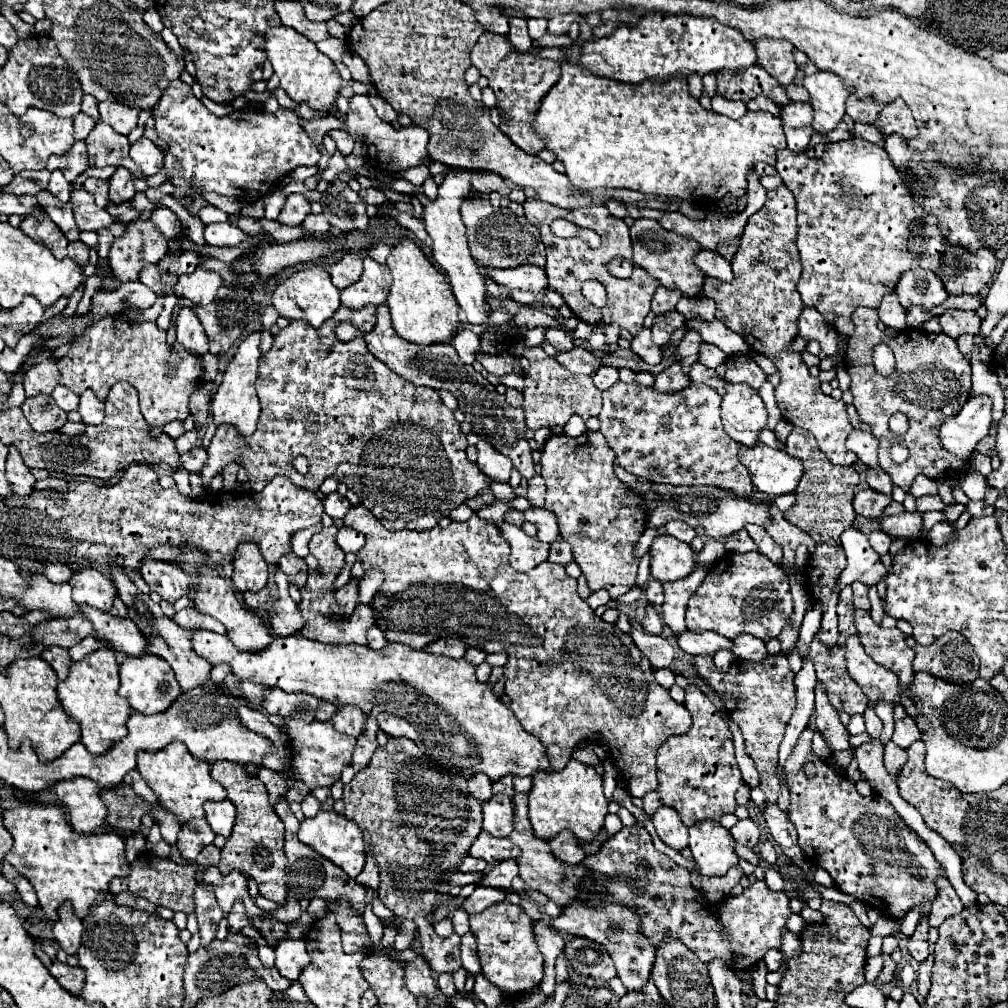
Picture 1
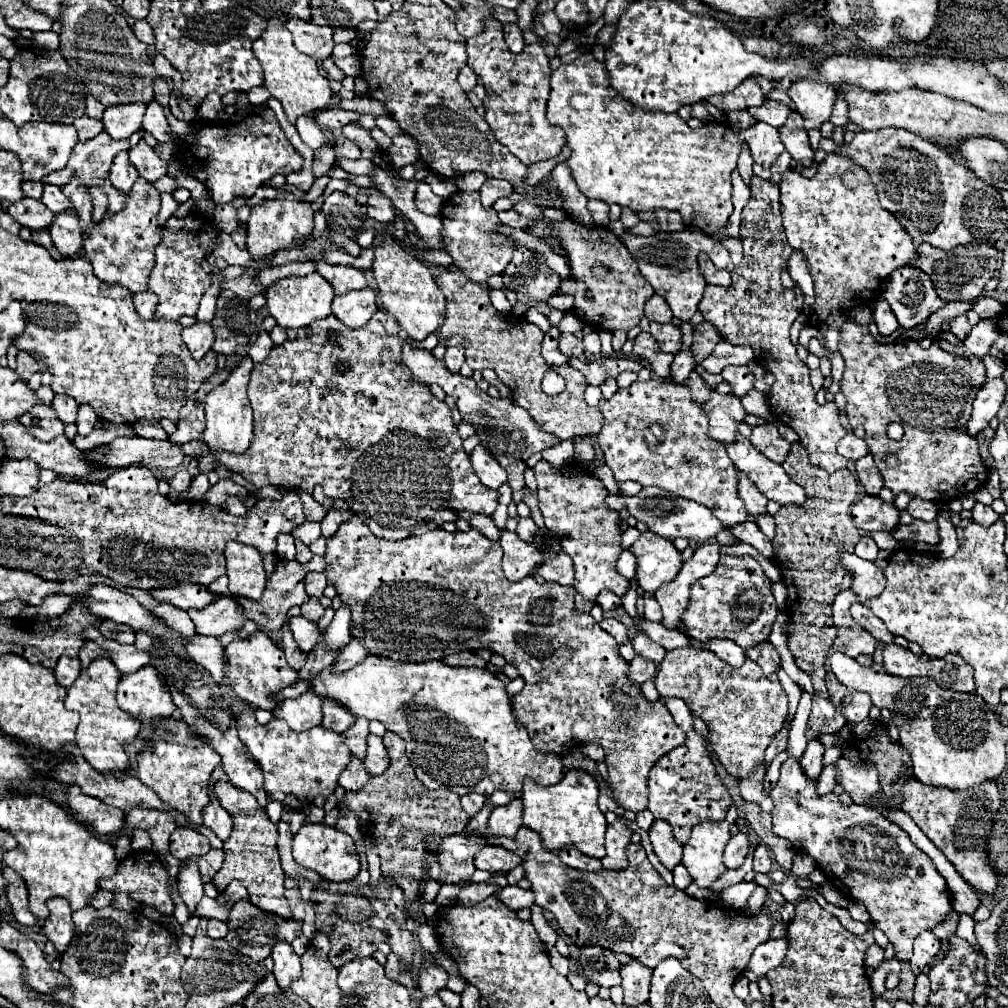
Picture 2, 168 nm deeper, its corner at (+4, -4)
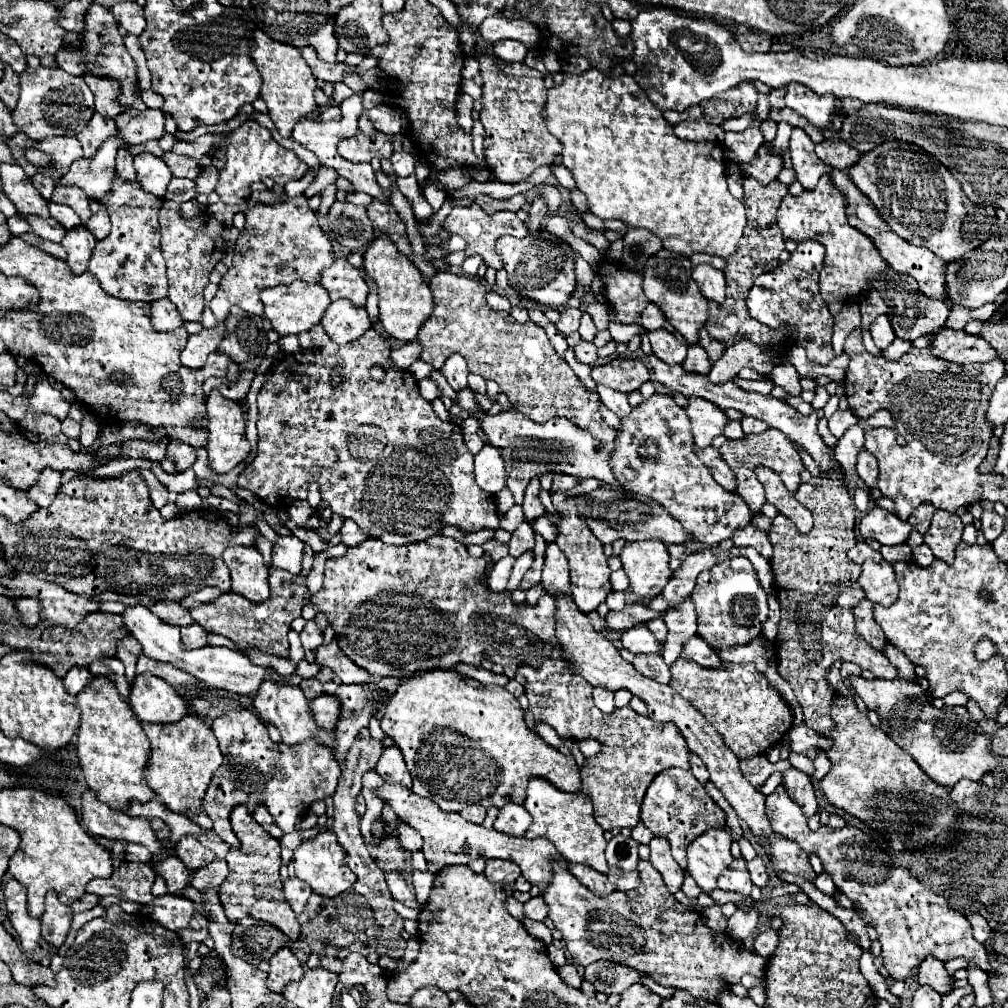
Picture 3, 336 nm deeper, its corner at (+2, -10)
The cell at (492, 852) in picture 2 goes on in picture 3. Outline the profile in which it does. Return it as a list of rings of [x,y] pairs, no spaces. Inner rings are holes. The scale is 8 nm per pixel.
[[[492,858],[492,860],[486,860],[484,876],[490,882],[496,882],[496,884],[504,884],[506,886],[506,884],[514,884],[514,880],[520,876],[520,870],[518,870],[518,864],[516,862]]]

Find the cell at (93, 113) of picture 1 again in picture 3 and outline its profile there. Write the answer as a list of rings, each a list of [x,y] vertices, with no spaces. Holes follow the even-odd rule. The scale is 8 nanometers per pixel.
[[[84,76],[88,88],[92,90],[94,98],[96,98],[96,112],[114,118],[122,106],[114,104],[114,98],[118,96],[118,82],[110,82],[108,78],[96,78],[96,76]]]

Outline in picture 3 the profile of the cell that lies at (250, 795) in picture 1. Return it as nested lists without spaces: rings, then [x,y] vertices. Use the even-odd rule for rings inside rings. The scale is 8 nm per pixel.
[[[234,806],[230,812],[230,824],[234,834],[240,840],[240,848],[230,848],[226,854],[226,862],[230,868],[228,878],[218,888],[220,902],[230,922],[240,920],[246,914],[252,914],[258,920],[264,920],[276,928],[280,928],[290,940],[300,938],[300,924],[296,914],[292,912],[290,904],[282,896],[282,882],[280,882],[280,842],[270,836],[258,822],[254,822],[252,814],[246,806]]]

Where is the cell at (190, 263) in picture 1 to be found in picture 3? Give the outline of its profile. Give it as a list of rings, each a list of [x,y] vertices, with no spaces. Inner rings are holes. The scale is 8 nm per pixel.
[[[336,258],[330,268],[322,272],[322,286],[330,292],[332,300],[348,298],[356,306],[366,304],[368,286],[366,280],[360,276],[360,270],[354,268],[346,258]]]

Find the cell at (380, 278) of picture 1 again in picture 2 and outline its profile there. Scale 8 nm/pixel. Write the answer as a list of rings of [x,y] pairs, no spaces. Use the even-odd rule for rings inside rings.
[[[372,288],[340,294],[332,300],[332,314],[348,328],[362,328],[376,310],[376,292]]]

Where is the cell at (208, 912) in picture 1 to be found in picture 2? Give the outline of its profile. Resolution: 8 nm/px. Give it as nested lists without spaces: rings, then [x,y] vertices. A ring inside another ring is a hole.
[[[188,860],[186,864],[180,864],[178,868],[178,892],[182,900],[186,902],[190,914],[196,910],[196,904],[202,900],[204,890],[202,890],[202,880],[198,872],[198,864],[194,860]]]

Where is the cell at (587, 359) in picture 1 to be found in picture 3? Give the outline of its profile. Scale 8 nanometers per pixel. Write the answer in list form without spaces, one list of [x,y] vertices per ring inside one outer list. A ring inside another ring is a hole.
[[[624,360],[624,364],[612,362],[612,364],[594,366],[592,378],[596,384],[604,384],[608,388],[622,392],[632,392],[638,390],[642,382],[650,380],[650,374],[642,360]]]

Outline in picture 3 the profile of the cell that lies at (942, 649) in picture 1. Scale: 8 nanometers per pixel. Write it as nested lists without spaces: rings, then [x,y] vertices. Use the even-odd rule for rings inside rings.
[[[812,478],[798,486],[796,500],[812,512],[814,528],[808,534],[802,534],[790,518],[776,516],[772,520],[772,530],[768,532],[774,548],[770,564],[782,608],[774,648],[778,650],[778,668],[782,670],[782,676],[790,682],[794,694],[802,702],[806,726],[814,732],[830,734],[836,728],[836,722],[830,720],[832,694],[824,692],[826,674],[836,660],[856,662],[862,670],[870,670],[876,678],[886,680],[894,680],[898,670],[890,666],[884,652],[870,648],[870,644],[866,644],[854,630],[852,608],[864,600],[864,592],[858,586],[860,566],[848,558],[848,550],[856,546],[856,508],[850,490],[838,480]]]

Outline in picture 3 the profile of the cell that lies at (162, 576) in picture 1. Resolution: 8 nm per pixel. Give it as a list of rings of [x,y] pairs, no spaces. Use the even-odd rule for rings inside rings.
[[[276,568],[269,572],[268,581],[271,590],[270,598],[259,604],[242,598],[242,594],[226,592],[212,602],[204,602],[204,604],[188,608],[188,612],[200,626],[208,628],[214,634],[222,634],[222,636],[230,638],[240,648],[260,648],[262,652],[286,656],[288,654],[286,634],[290,630],[292,620],[302,614],[304,594],[308,590],[306,588],[308,578],[302,574],[290,574],[286,570]]]

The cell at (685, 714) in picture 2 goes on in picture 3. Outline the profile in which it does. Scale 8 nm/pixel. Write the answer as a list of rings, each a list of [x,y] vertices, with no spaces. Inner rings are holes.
[[[690,752],[690,770],[700,780],[700,784],[706,784],[708,782],[708,770],[706,770],[704,762],[698,760],[698,756],[694,752]]]

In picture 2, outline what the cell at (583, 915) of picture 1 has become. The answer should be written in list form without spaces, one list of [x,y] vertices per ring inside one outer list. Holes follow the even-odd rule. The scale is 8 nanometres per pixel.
[[[632,960],[626,964],[622,970],[622,990],[624,990],[624,1004],[626,1006],[636,1006],[648,1002],[648,992],[650,992],[650,976],[652,970],[640,964],[638,960]]]

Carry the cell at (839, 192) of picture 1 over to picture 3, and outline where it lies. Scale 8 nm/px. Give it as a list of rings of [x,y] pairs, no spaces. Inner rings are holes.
[[[824,172],[814,190],[806,190],[800,196],[786,194],[778,208],[778,228],[782,230],[784,238],[794,242],[810,238],[826,248],[824,268],[820,272],[820,294],[826,304],[857,299],[870,288],[872,282],[888,272],[888,262],[878,252],[876,244],[848,224],[846,204],[846,196],[834,186],[830,172]]]

